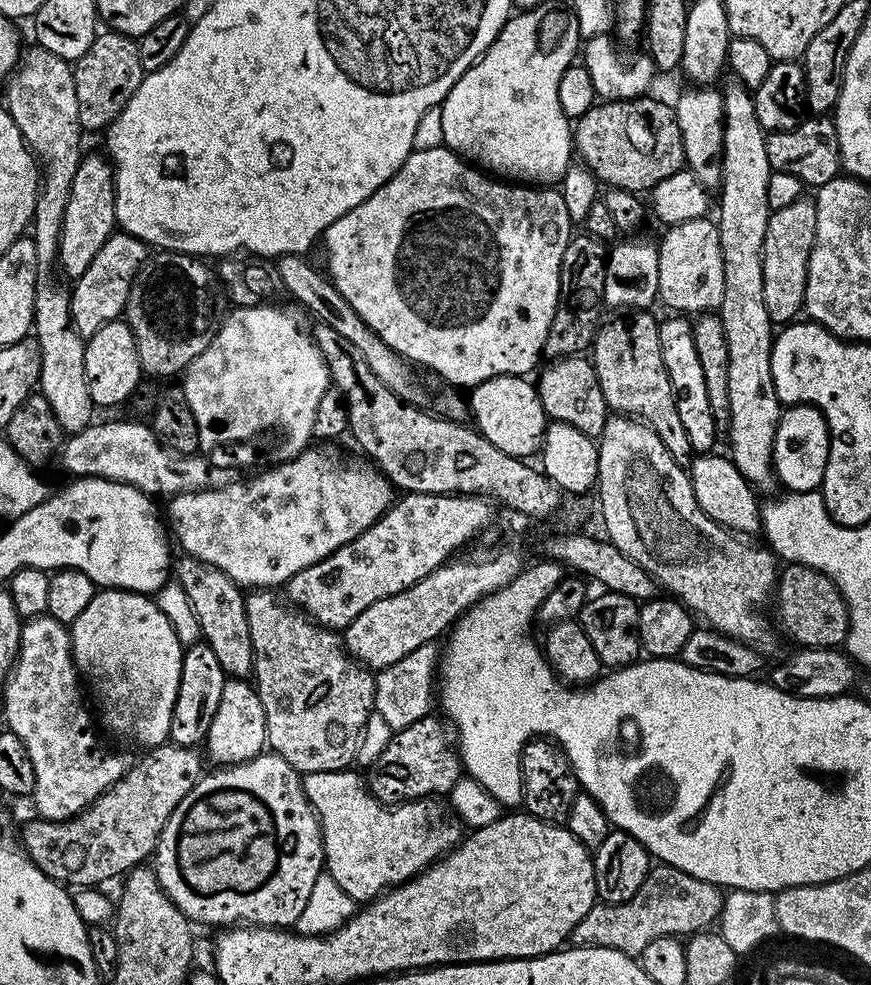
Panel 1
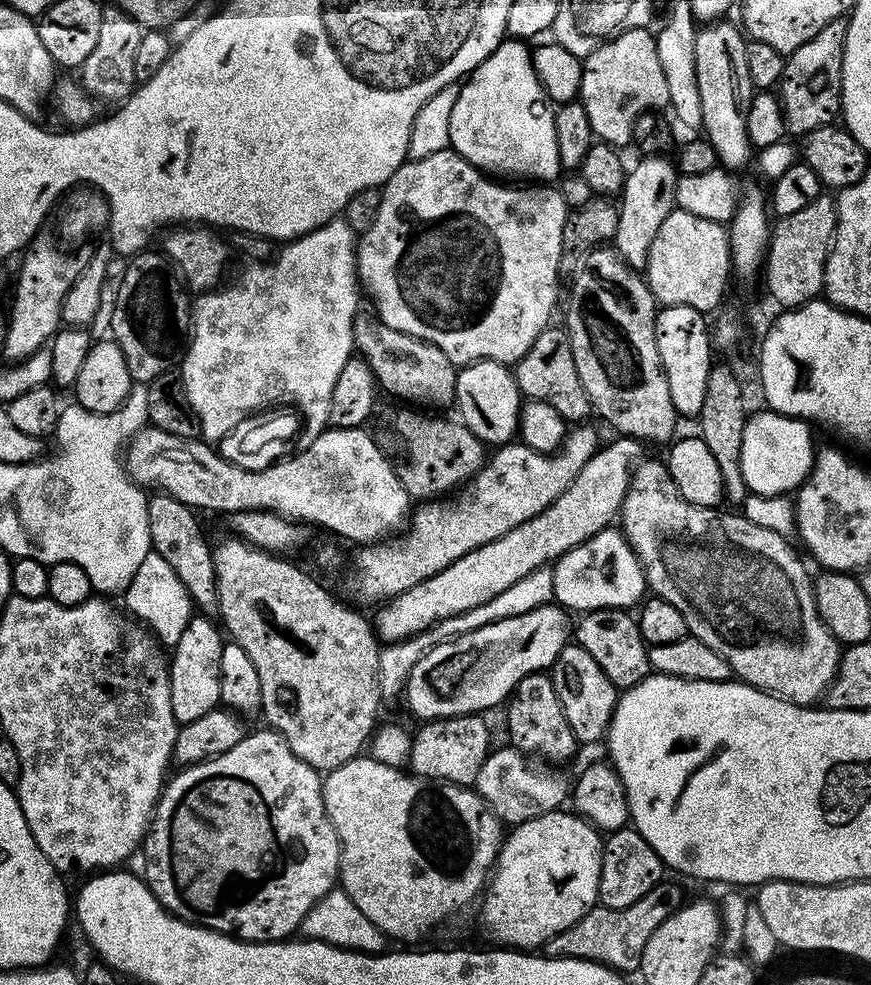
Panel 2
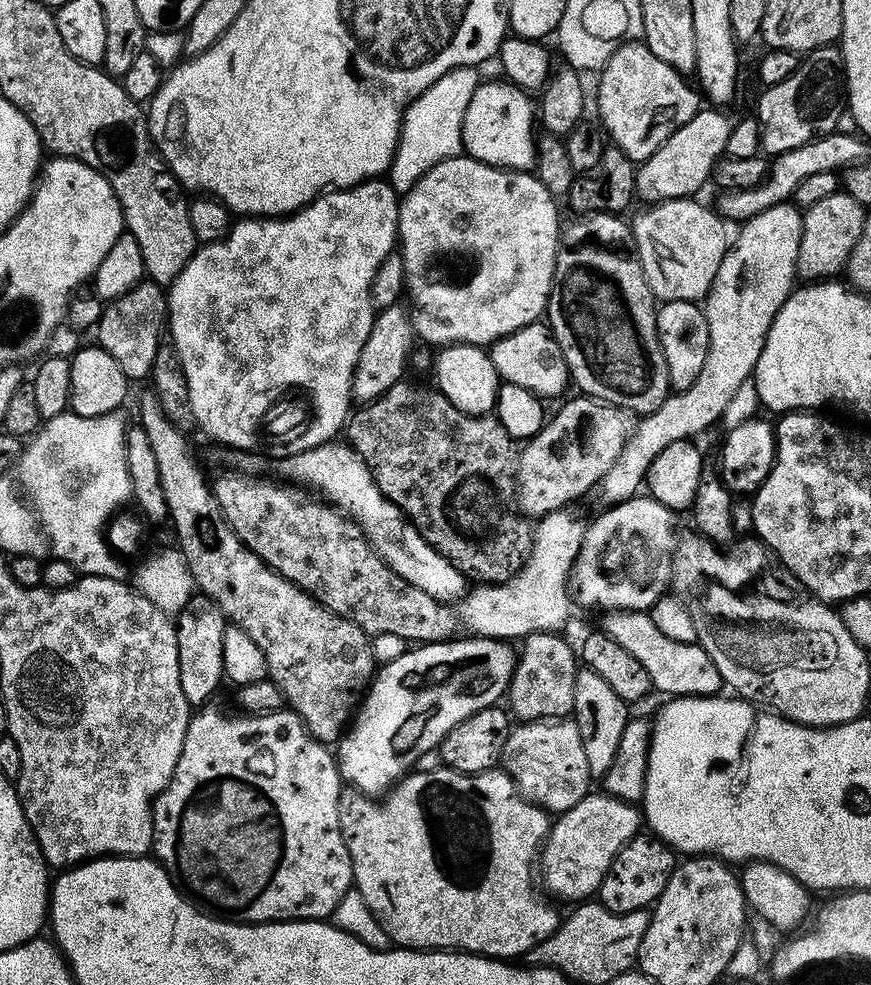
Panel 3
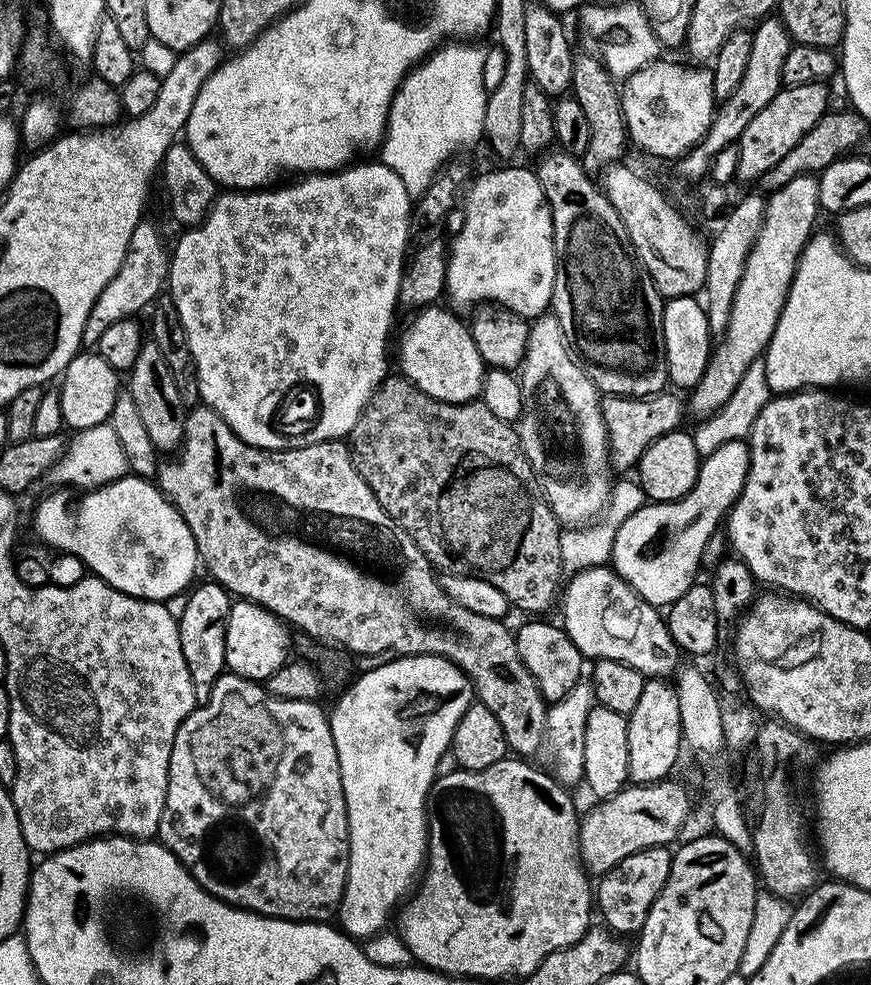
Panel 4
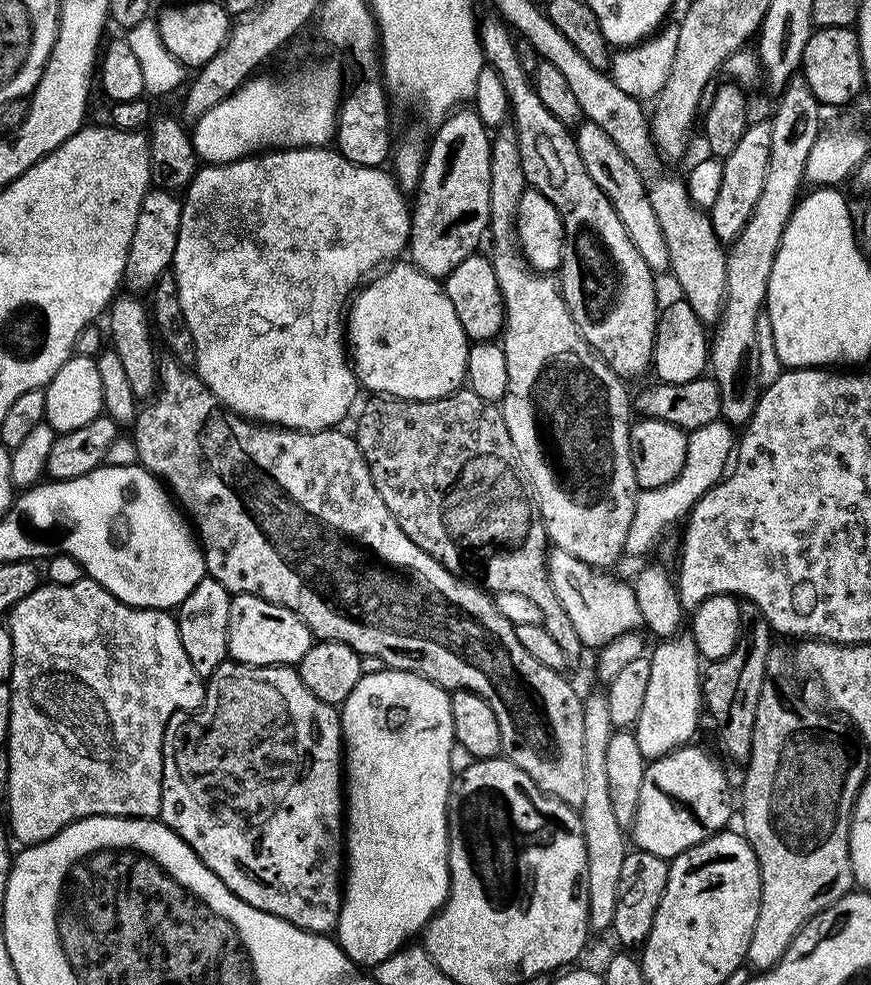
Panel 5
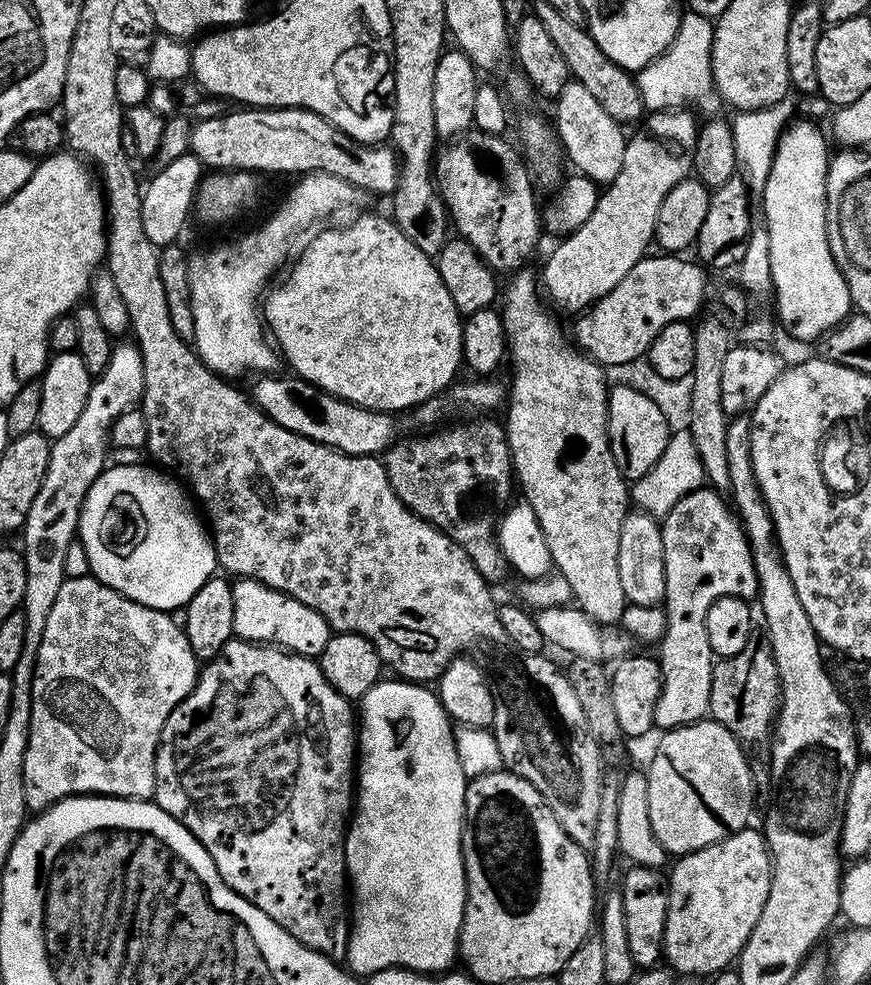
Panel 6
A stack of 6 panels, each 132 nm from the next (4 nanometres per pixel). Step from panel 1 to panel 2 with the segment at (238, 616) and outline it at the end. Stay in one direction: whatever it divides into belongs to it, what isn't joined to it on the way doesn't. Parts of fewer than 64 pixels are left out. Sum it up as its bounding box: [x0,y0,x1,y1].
[146,491,219,614]

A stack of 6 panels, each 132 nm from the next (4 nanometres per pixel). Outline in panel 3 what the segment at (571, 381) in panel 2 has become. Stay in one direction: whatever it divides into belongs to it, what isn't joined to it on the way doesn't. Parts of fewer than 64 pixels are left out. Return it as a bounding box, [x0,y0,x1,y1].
[490,323,570,398]

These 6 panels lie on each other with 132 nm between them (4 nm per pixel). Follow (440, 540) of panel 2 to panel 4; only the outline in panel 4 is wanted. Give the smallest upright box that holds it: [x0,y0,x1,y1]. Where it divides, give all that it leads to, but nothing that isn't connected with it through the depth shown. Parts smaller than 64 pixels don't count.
[602,390,686,469]

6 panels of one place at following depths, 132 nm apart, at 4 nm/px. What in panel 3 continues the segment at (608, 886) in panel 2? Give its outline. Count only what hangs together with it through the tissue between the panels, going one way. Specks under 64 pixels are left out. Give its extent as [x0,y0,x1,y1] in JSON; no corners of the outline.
[599,834,677,914]

